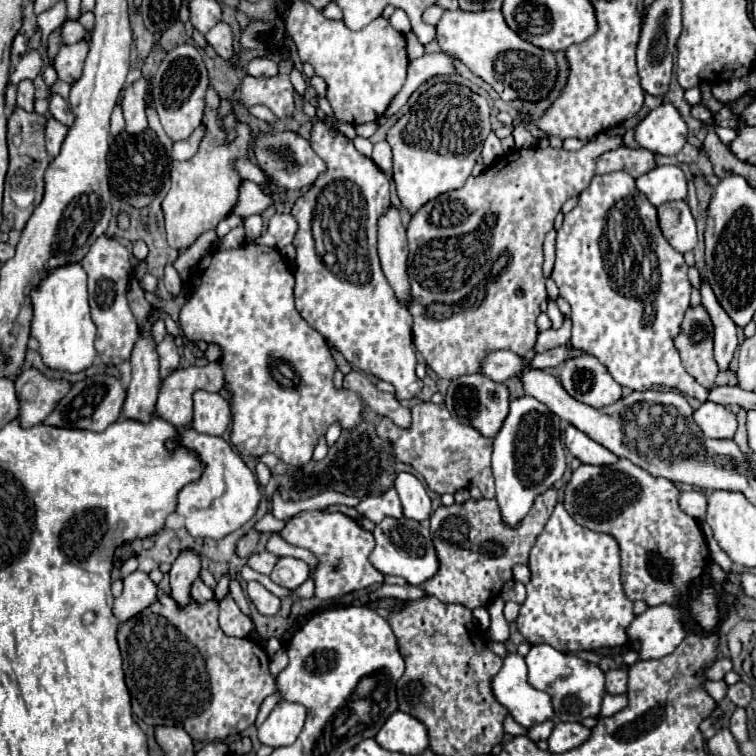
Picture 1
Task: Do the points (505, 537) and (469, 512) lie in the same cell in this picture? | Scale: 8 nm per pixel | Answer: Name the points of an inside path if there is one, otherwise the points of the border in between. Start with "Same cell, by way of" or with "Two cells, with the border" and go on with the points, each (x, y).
Same cell, by way of (470, 517)

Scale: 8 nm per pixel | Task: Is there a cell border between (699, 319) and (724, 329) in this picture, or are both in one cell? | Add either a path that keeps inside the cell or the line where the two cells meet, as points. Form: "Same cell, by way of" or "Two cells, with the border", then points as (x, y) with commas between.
Two cells, with the border (701, 304), (705, 307), (705, 310), (707, 310), (709, 316), (711, 317), (711, 320), (713, 321), (714, 357), (715, 362), (718, 364), (720, 370)

